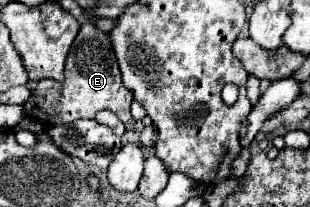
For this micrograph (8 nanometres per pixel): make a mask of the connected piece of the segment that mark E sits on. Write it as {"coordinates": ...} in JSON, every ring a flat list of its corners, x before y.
{"coordinates":[[90,23,82,25,70,47,64,75,66,79,62,83,44,79,34,87,32,99,28,99,24,105,30,117,38,119,44,125,62,125,76,119,94,119,96,111,110,109,122,119,126,129,134,129,136,121,130,115,130,103,134,97,132,91,122,85,122,75,108,33,100,31,96,25]]}

